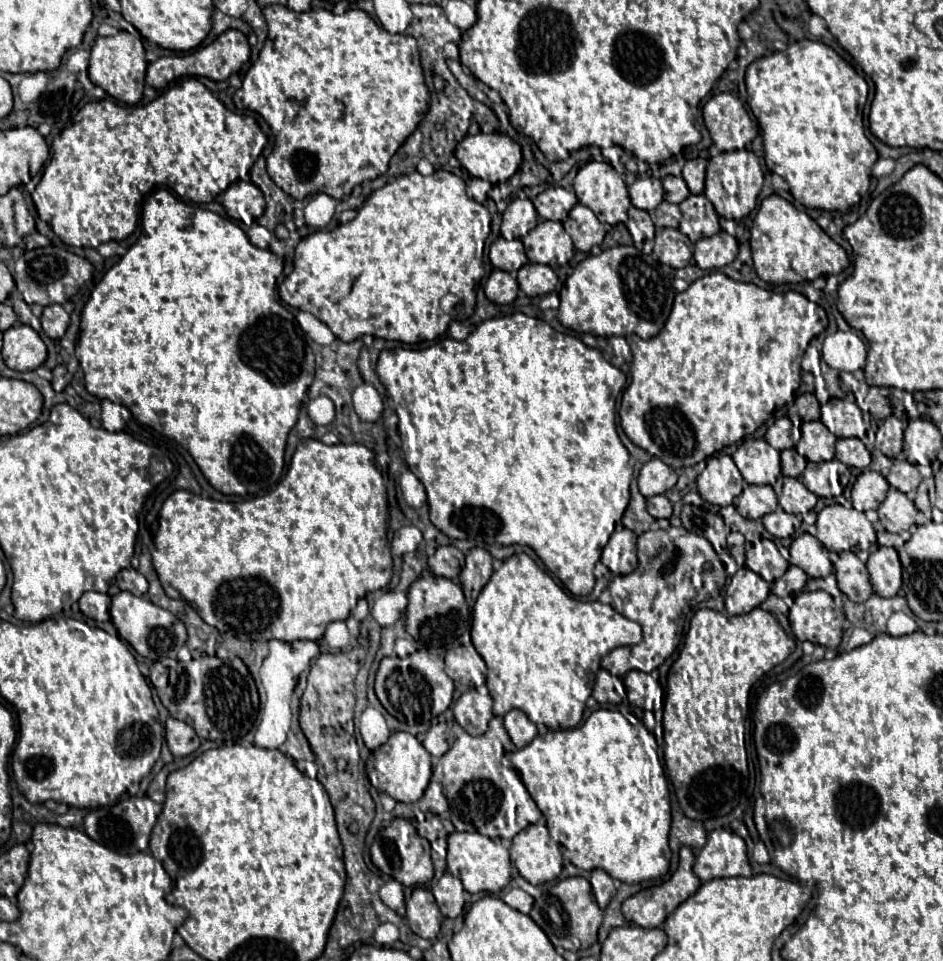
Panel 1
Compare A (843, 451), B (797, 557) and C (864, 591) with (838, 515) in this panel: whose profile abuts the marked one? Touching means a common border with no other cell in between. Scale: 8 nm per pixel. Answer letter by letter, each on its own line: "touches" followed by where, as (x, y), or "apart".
A: apart
B: touches (822, 544)
C: touches (848, 550)

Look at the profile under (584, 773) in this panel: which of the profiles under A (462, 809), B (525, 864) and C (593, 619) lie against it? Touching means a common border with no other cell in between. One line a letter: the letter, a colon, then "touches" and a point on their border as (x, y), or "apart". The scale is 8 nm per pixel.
A: touches (530, 794)
B: touches (556, 843)
C: touches (564, 728)

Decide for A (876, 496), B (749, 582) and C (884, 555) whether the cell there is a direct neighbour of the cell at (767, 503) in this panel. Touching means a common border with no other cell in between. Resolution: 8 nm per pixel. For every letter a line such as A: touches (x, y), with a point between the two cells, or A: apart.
A: apart
B: apart
C: apart

